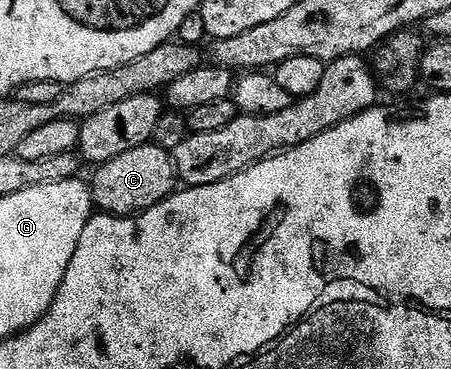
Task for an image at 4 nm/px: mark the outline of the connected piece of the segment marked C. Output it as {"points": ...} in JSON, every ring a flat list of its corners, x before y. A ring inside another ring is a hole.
{"points":[[152,144,131,148,131,152,123,152,123,156,100,163,94,170,97,171,91,181,93,204,102,214,136,216,162,202,179,186,172,153]]}

